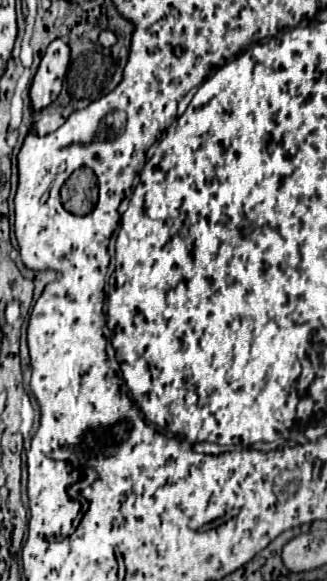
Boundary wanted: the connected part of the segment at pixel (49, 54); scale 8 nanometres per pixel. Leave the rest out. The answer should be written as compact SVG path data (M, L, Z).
M57 38L47 46L31 84L29 98L33 110L41 112L59 96L67 75L67 66L69 66L69 46L61 38Z

